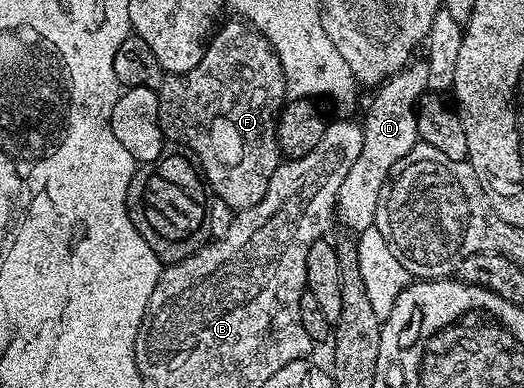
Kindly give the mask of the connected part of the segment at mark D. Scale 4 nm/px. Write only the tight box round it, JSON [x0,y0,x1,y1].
[336,60,428,232]

